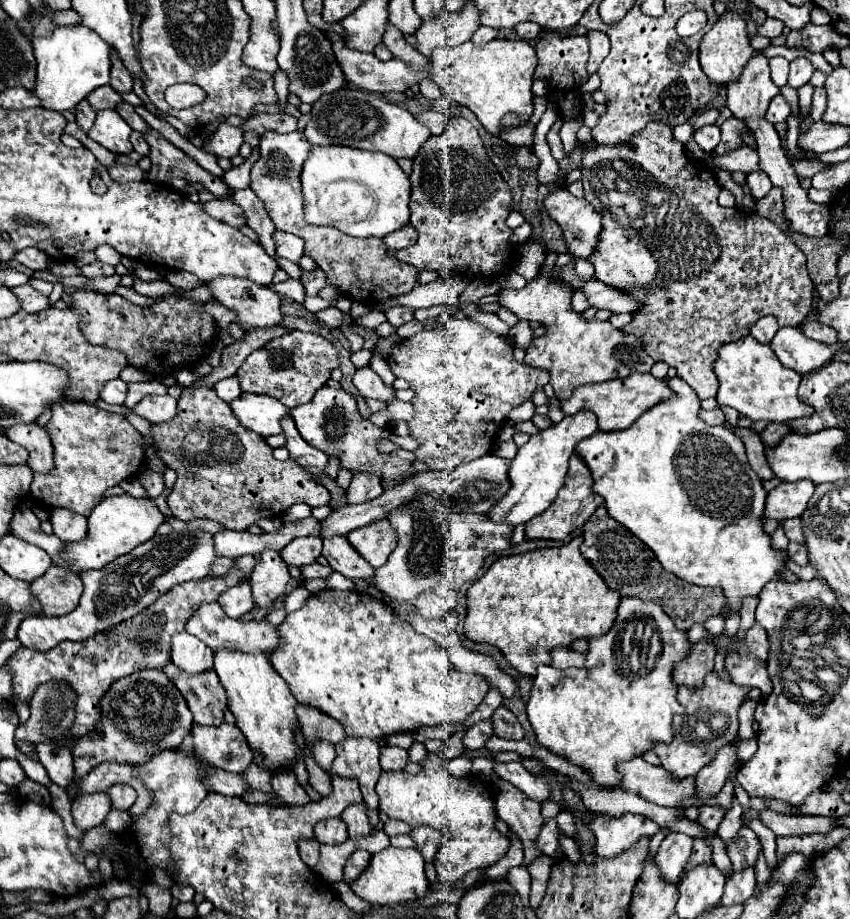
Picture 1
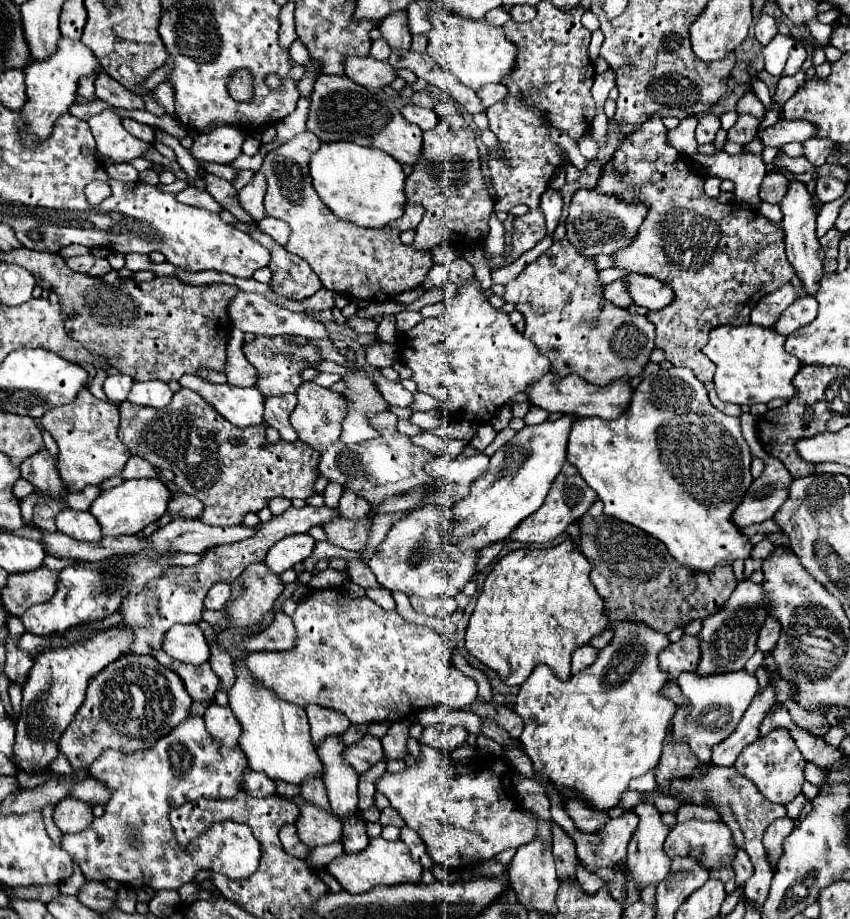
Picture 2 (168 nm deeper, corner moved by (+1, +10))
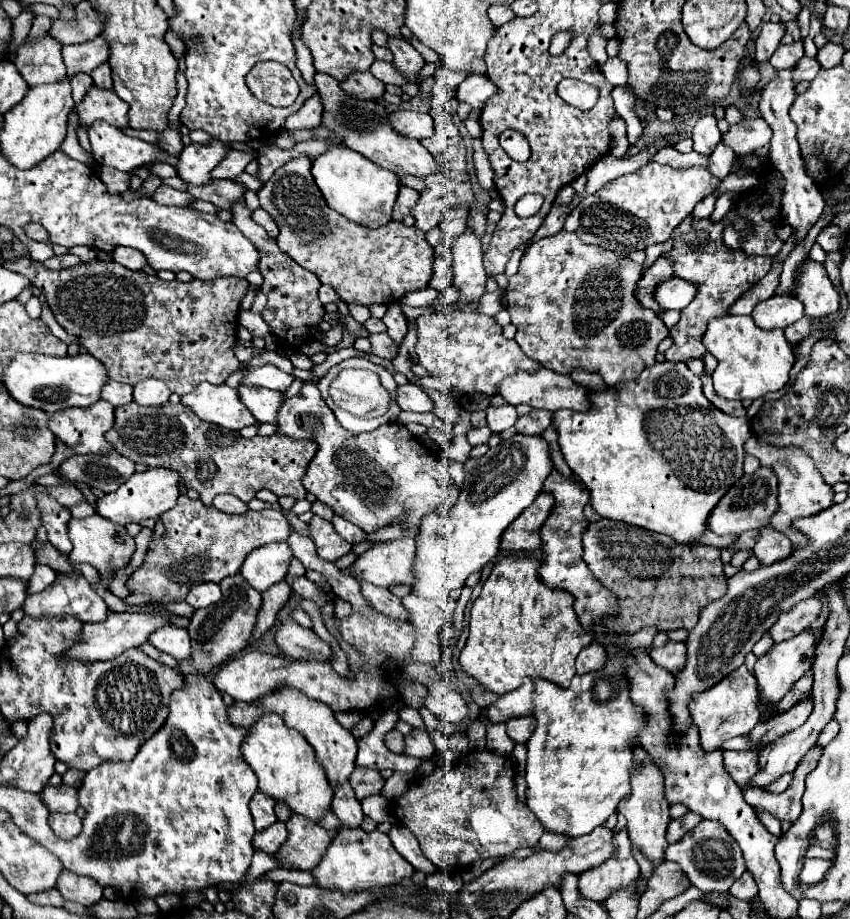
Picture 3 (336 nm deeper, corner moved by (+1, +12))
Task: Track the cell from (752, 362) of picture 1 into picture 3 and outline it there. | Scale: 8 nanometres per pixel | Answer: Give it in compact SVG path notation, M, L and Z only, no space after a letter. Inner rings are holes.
M723 315L711 319L703 335L703 345L719 361L713 373L713 385L725 399L759 399L771 391L783 389L795 363L793 349L785 339L783 329L759 329L749 315Z

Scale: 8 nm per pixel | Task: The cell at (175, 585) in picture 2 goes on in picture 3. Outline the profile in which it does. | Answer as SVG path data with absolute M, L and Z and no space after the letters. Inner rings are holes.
M187 495L177 499L177 505L161 515L165 535L157 541L149 541L149 549L143 565L127 579L131 593L147 593L155 603L183 601L187 591L201 581L219 583L227 575L235 575L245 555L269 543L287 541L291 527L281 511L245 511L241 515L229 515L217 507L205 507L201 499L193 501Z

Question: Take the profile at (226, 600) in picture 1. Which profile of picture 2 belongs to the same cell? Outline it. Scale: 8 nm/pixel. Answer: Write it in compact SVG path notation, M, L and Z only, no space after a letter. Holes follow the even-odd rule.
M215 583L205 599L205 609L223 609L223 605L227 605L227 601L231 599L231 585L229 583Z

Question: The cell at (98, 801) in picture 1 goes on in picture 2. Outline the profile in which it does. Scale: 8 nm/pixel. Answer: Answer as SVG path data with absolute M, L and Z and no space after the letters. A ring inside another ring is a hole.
M67 797L59 801L59 805L55 805L53 821L61 829L61 833L79 833L83 827L91 825L93 811L87 801Z

